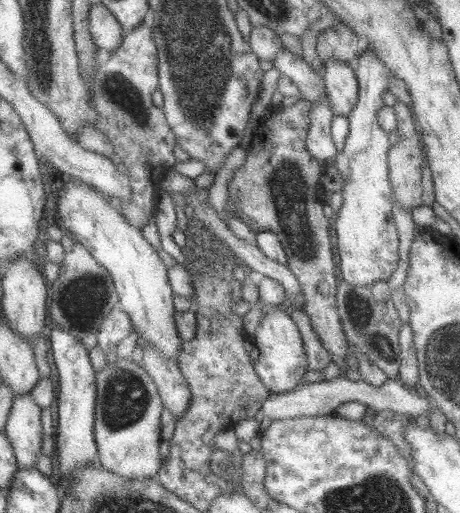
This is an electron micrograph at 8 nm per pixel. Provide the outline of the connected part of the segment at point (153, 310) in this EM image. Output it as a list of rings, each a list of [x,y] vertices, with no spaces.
[[[64,177],[63,190],[57,201],[56,224],[82,243],[91,255],[107,268],[114,279],[120,307],[133,320],[136,333],[154,343],[168,358],[179,362],[181,338],[177,329],[177,306],[175,292],[169,279],[169,266],[162,262],[156,249],[142,234],[142,230],[130,225],[128,217],[122,214],[118,204],[101,194],[95,188],[80,180]]]

